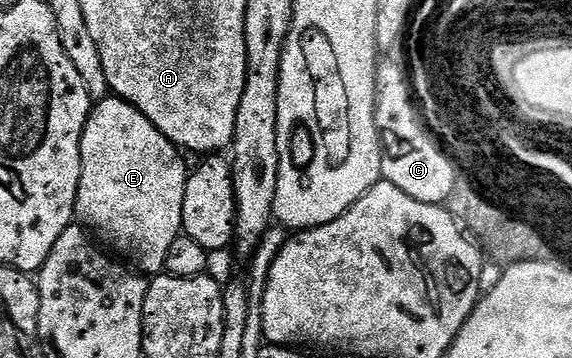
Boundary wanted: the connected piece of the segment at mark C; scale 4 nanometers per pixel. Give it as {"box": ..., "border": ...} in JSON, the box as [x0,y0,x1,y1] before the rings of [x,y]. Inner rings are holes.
{"box":[374,60,456,205],"border":[[[379,60],[376,79],[378,90],[374,118],[388,150],[388,155],[382,158],[383,178],[420,203],[442,205],[449,202],[456,180],[456,165],[447,150],[432,136],[421,112],[416,108],[407,66],[403,62],[401,65],[398,61]]]}

